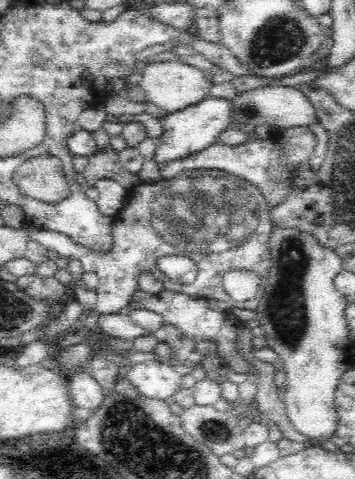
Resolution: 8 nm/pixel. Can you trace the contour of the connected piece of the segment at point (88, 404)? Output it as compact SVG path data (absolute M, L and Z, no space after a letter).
M79 371L71 376L68 391L74 408L84 408L93 413L104 402L103 388L86 371Z

